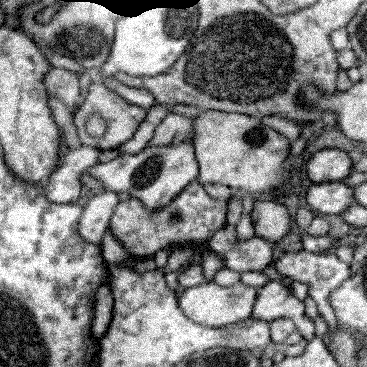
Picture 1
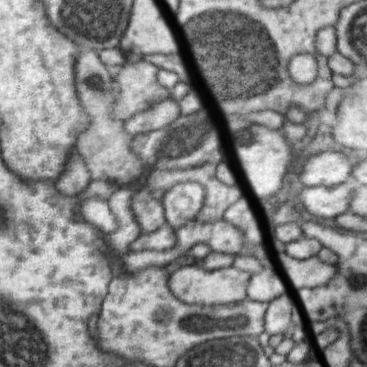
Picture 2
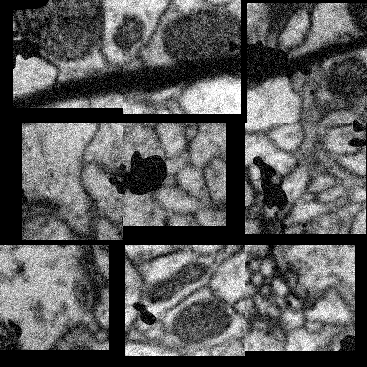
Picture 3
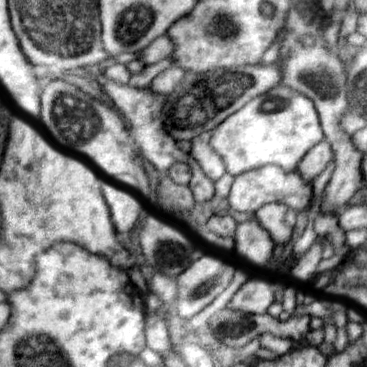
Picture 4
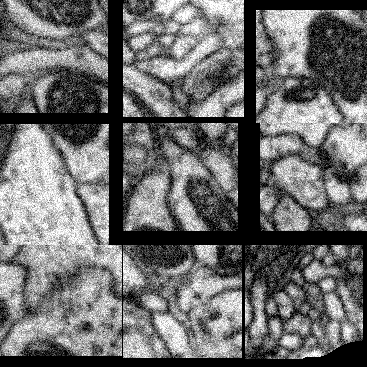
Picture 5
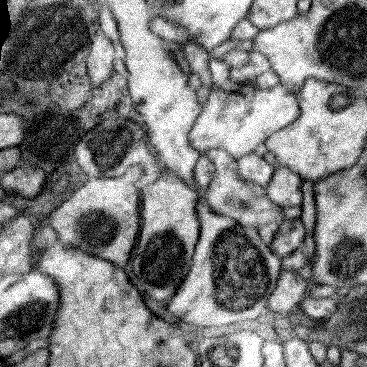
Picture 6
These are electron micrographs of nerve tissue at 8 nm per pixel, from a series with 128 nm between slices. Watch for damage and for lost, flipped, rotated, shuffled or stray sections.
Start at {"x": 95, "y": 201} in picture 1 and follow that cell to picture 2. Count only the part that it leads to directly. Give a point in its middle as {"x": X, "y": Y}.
{"x": 96, "y": 212}

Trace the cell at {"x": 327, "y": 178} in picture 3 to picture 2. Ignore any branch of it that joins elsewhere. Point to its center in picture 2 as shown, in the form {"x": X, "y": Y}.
{"x": 305, "y": 249}

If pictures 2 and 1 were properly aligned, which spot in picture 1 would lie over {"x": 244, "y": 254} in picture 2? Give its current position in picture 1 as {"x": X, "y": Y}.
{"x": 241, "y": 267}

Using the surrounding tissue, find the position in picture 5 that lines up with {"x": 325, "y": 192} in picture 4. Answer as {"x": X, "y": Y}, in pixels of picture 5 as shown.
{"x": 349, "y": 159}

